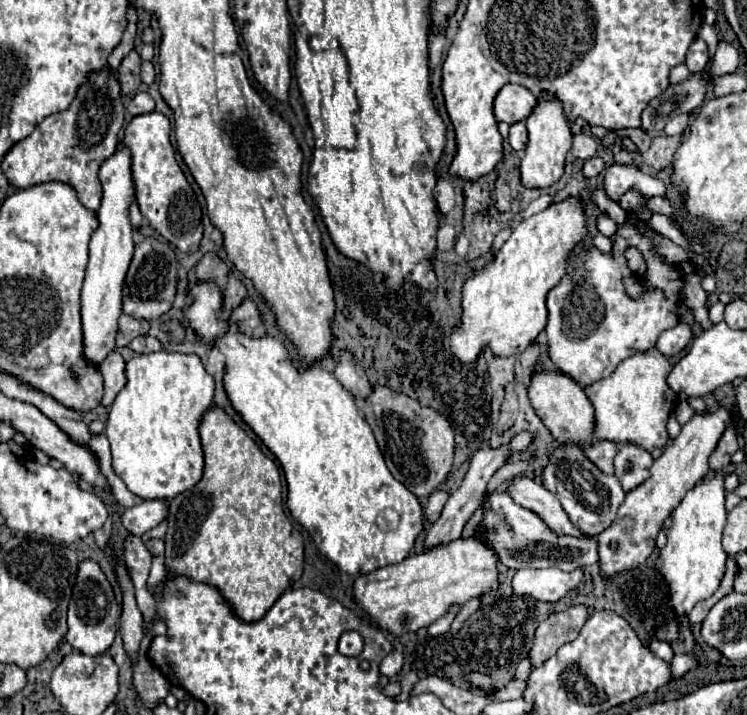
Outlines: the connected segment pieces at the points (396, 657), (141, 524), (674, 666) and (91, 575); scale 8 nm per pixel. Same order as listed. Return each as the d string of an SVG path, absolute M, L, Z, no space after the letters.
M393 651L393 653L389 653L389 655L381 661L381 667L379 667L379 669L381 669L383 675L391 677L391 675L399 673L401 667L403 667L403 655L401 655L399 651Z
M163 499L143 501L141 505L135 505L131 509L125 509L123 513L123 525L129 533L141 537L145 531L157 527L167 517L167 503Z
M675 655L671 661L671 679L683 677L693 665L695 665L695 659L691 655Z
M85 559L79 563L75 587L73 587L73 599L69 603L69 631L65 639L71 643L73 649L85 653L85 655L101 655L105 653L117 633L117 621L119 621L121 609L115 601L111 583L107 581L105 573L93 559Z

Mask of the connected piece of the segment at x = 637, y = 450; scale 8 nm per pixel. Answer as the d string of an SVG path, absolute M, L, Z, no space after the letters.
M625 443L615 457L615 477L621 481L625 491L631 491L649 477L651 463L653 457L649 451L639 445Z

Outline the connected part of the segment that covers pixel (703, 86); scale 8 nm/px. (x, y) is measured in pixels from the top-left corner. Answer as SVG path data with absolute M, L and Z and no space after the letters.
M693 73L689 81L679 85L669 85L665 93L655 97L641 113L641 129L647 133L661 131L669 119L679 113L691 113L701 107L709 85L699 73Z

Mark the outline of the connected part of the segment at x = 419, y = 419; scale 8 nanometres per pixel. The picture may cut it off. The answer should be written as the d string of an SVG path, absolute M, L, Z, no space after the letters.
M375 387L369 399L357 401L365 421L373 429L377 445L393 477L401 481L415 497L425 501L441 487L453 467L453 429L437 411L419 405L419 401L395 393L389 387Z

